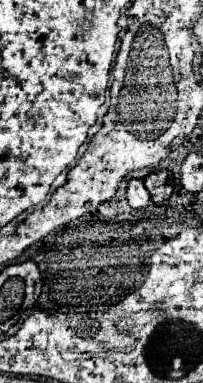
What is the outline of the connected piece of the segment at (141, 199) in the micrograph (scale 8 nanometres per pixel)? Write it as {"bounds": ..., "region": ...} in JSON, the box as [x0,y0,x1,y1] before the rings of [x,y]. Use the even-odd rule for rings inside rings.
{"bounds":[127,179,151,209],"region":[[[131,179],[127,183],[127,201],[133,209],[141,209],[141,207],[149,205],[151,197],[149,197],[149,191],[145,189],[141,179]]]}

